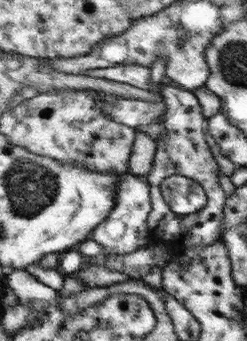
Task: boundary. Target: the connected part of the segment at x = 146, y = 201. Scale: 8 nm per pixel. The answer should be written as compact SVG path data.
M132 172L122 175L117 206L111 213L111 216L95 229L94 240L106 250L110 250L110 253L105 255L109 259L111 257L134 253L138 248L147 247L151 244L148 220L153 212L154 202L148 176L149 174L139 176Z

